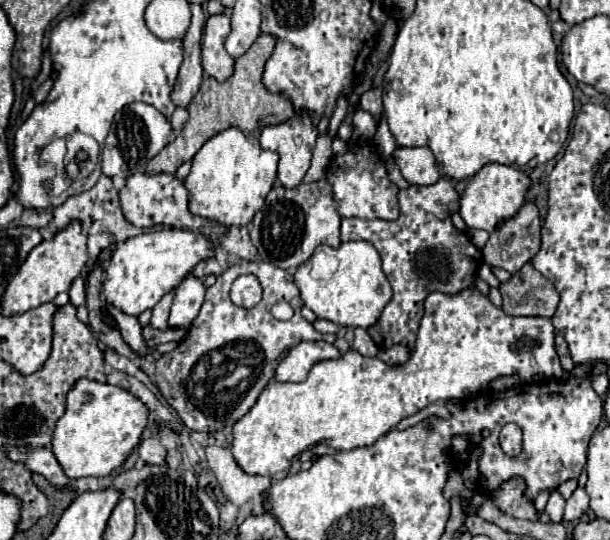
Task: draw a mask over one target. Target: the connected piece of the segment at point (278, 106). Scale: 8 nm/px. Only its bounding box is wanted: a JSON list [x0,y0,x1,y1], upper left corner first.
[146,34,294,174]

